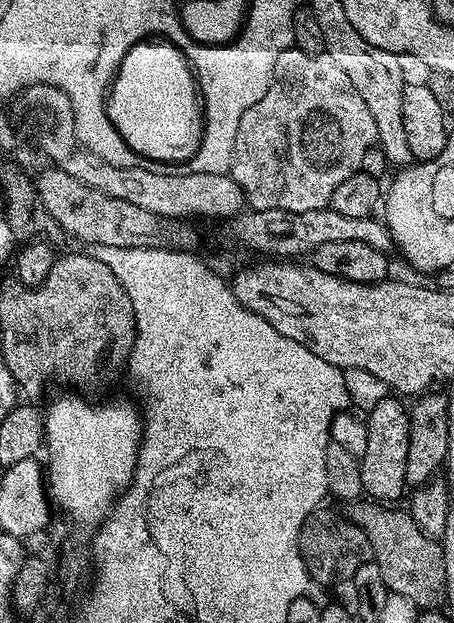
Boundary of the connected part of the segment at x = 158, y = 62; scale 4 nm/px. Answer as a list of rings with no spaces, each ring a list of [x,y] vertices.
[[[148,38],[132,47],[112,80],[106,103],[110,122],[122,139],[132,147],[137,157],[187,162],[204,141],[204,109],[196,73],[189,57],[185,53],[183,56],[172,44],[175,43]]]

